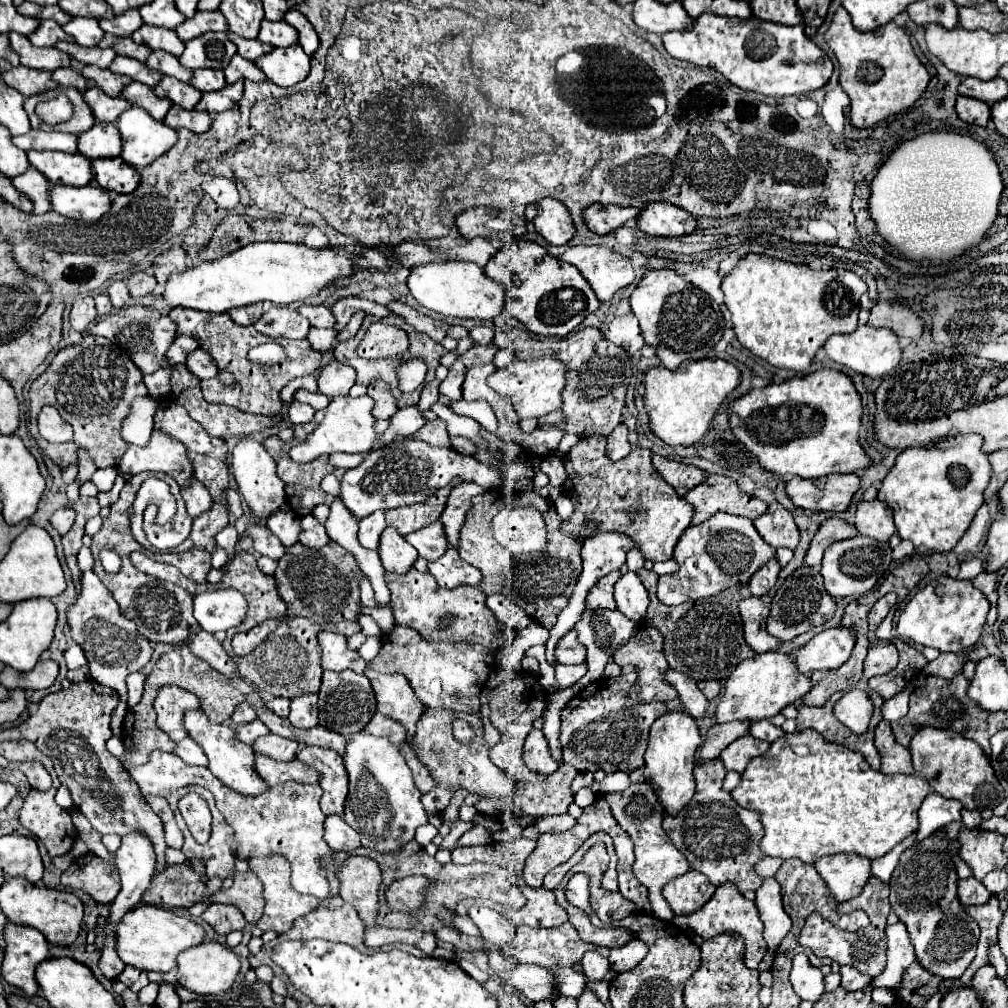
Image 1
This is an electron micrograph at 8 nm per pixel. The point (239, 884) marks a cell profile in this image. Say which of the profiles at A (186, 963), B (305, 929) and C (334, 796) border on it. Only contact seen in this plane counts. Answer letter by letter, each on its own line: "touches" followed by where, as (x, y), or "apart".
A: apart
B: apart
C: apart

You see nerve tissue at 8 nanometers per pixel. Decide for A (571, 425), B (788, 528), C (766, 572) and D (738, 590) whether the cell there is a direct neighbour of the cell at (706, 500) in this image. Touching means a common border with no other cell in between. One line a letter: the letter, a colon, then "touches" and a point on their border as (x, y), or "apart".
A: apart
B: touches (761, 514)
C: apart
D: apart

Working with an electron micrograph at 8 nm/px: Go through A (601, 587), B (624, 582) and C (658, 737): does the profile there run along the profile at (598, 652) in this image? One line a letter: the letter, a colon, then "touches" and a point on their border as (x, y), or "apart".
A: touches (600, 607)
B: touches (626, 616)
C: apart

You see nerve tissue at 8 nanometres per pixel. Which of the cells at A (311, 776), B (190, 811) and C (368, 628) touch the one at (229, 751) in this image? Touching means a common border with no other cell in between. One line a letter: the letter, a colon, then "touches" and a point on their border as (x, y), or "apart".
A: touches (256, 772)
B: apart
C: apart

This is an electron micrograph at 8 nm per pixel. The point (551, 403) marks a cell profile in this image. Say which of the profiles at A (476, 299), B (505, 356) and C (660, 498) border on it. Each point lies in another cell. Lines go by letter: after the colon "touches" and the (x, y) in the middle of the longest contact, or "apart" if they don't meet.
A: apart
B: touches (507, 365)
C: apart

